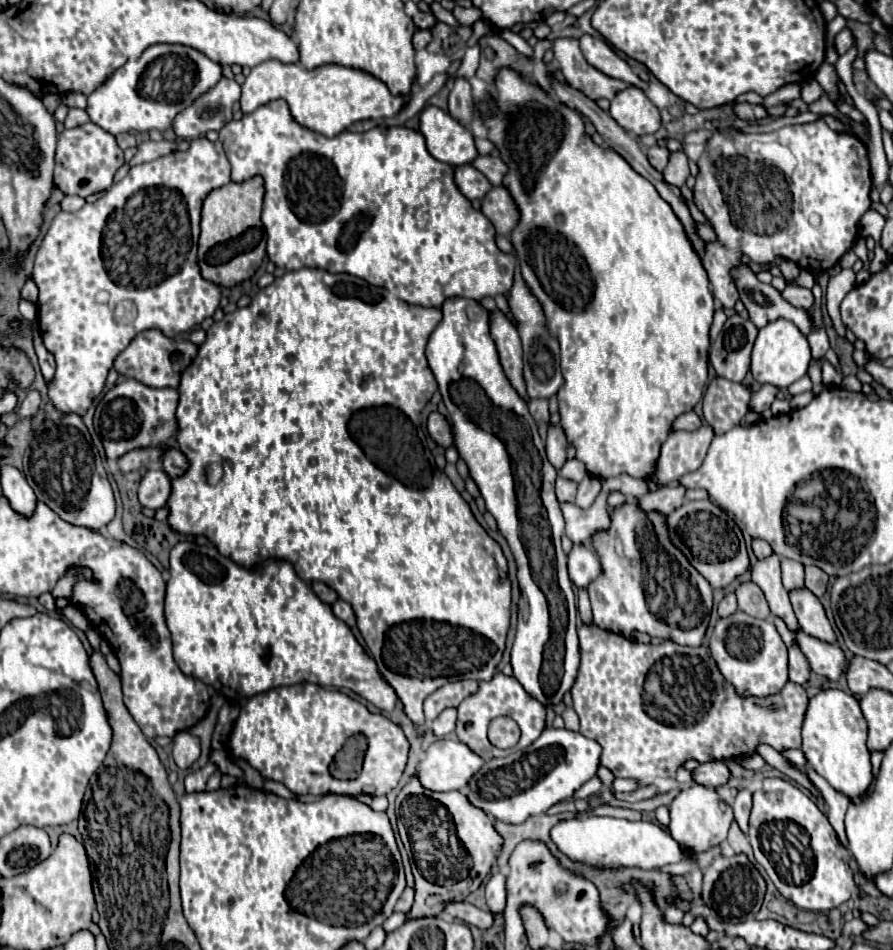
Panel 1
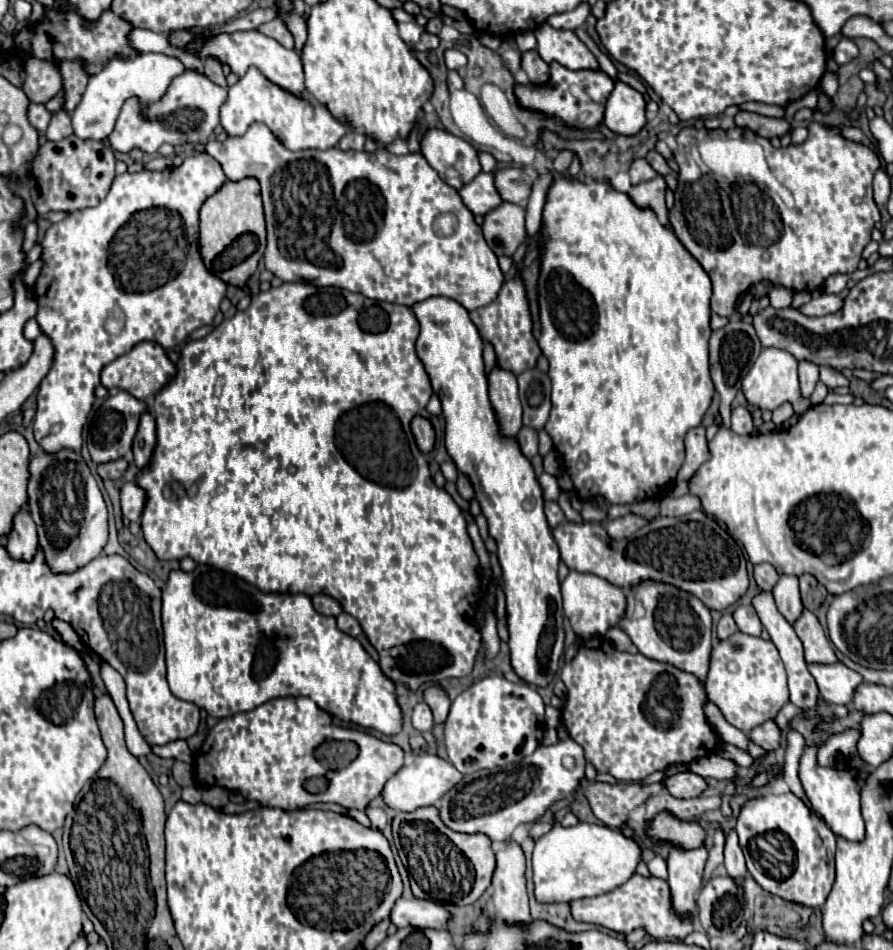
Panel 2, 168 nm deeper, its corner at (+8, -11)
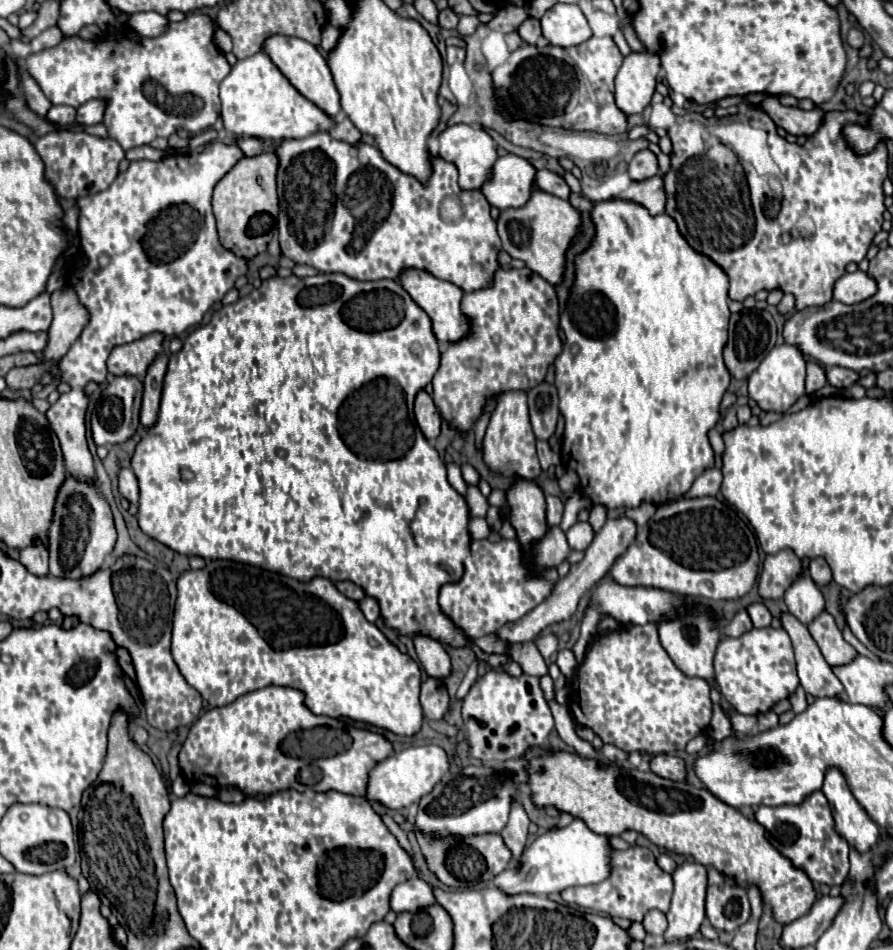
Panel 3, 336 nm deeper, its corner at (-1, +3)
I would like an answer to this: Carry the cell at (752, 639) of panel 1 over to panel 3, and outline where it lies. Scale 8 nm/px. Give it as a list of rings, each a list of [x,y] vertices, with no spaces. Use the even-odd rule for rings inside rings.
[[[752,628],[738,638],[722,638],[714,658],[716,684],[722,698],[740,714],[764,714],[798,688],[796,662],[790,638],[784,628]]]

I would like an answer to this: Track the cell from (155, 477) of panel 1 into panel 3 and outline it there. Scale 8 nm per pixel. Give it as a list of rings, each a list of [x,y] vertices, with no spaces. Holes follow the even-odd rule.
[[[122,468],[122,470],[120,470],[118,490],[120,490],[120,494],[122,494],[130,504],[138,504],[140,488],[138,488],[138,480],[136,480],[136,476],[134,476],[134,472],[132,472],[130,468]]]

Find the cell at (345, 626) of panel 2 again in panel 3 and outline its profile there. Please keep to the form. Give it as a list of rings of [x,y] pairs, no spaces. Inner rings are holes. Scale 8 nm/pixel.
[[[366,596],[366,598],[362,598],[362,600],[358,602],[358,606],[360,606],[360,610],[362,610],[362,614],[366,616],[368,622],[376,622],[376,620],[378,620],[380,608],[378,608],[378,602],[376,602],[374,598]]]

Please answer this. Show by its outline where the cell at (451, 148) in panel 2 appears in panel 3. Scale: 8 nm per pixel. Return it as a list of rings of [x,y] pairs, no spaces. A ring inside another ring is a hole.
[[[454,124],[448,126],[440,136],[440,156],[452,164],[456,164],[458,168],[458,184],[460,188],[480,188],[482,182],[490,176],[492,164],[496,162],[498,154],[496,154],[496,142],[488,136],[488,132],[484,132],[482,128],[472,128],[468,124]]]

